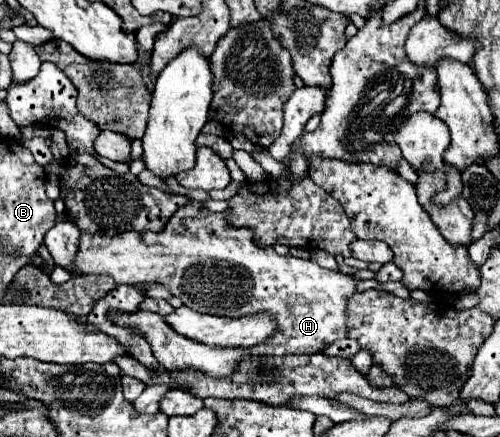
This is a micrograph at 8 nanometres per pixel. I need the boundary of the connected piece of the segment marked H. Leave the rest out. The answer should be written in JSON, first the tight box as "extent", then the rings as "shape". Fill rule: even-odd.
{"extent":[75,201,355,355],"shape":[[[189,201],[183,205],[163,227],[163,233],[135,233],[125,231],[113,237],[81,233],[79,253],[75,259],[75,271],[81,275],[105,273],[115,279],[115,283],[137,285],[137,283],[161,283],[171,295],[179,297],[185,307],[199,313],[217,317],[249,317],[255,313],[271,313],[279,329],[275,337],[263,341],[263,345],[251,347],[255,355],[291,355],[291,353],[317,353],[329,347],[333,341],[346,338],[347,304],[355,293],[355,279],[343,273],[335,273],[319,267],[315,261],[305,261],[297,257],[281,257],[273,247],[263,249],[255,245],[251,229],[231,229],[227,225],[227,211],[211,213],[203,203]]]}

